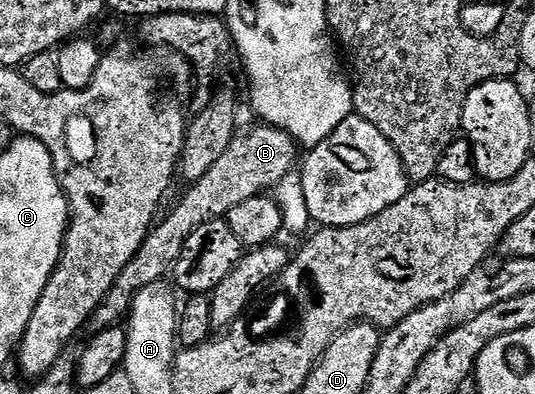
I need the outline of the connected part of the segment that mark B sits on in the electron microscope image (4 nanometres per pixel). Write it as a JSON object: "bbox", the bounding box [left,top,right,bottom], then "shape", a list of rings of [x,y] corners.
{"bbox":[86,127,298,334],"shape":[[[256,127],[237,131],[230,146],[226,146],[225,152],[222,153],[222,158],[218,158],[218,162],[214,162],[214,166],[210,166],[210,170],[202,174],[202,178],[195,180],[189,187],[192,189],[177,202],[176,209],[153,227],[142,246],[138,246],[138,254],[134,254],[134,258],[126,262],[126,267],[123,268],[122,274],[118,274],[114,286],[110,286],[110,294],[106,294],[98,310],[94,310],[86,325],[89,333],[95,334],[117,327],[132,309],[138,290],[161,283],[171,273],[172,267],[178,262],[178,254],[182,254],[182,246],[186,246],[186,238],[190,238],[190,234],[198,230],[198,226],[225,219],[230,210],[246,202],[246,198],[271,193],[282,182],[282,178],[293,175],[298,164],[296,141],[280,128]]]}

